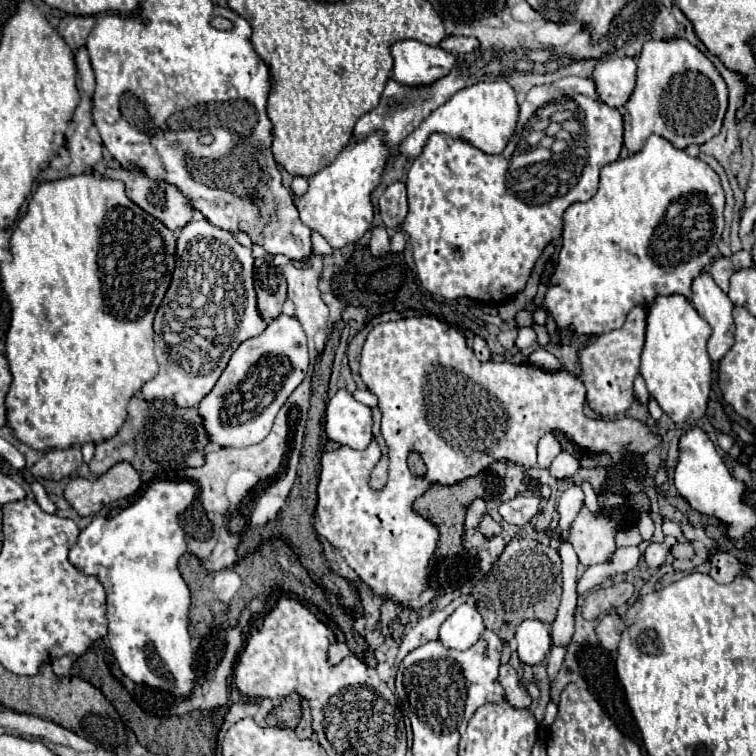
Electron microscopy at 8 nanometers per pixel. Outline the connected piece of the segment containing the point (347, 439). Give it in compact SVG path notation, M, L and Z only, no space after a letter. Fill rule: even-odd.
M343 388L329 400L325 412L325 432L329 440L353 450L363 450L373 440L371 426L371 408L357 402L349 390ZM343 422L349 422L349 428L343 428Z

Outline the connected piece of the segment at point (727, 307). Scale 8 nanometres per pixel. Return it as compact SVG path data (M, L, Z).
M701 274L693 280L693 294L691 302L701 318L709 322L713 334L709 338L709 356L711 360L721 360L733 348L733 304L729 296L713 282L711 274Z

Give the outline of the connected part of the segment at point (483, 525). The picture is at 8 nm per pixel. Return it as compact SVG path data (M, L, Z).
M483 514L481 520L479 520L479 532L481 532L485 538L499 536L499 534L501 534L501 524L495 522L489 514Z

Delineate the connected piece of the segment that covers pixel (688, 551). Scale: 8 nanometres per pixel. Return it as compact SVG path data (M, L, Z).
M675 544L671 548L671 554L673 558L679 558L679 560L691 560L695 556L695 550L691 544Z

